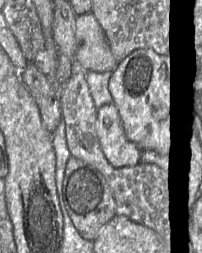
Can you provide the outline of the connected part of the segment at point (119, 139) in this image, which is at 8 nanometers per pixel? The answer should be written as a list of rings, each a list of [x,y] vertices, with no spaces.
[[[113,102],[97,108],[96,134],[101,150],[112,166],[134,166],[141,162],[142,149],[126,137]]]

